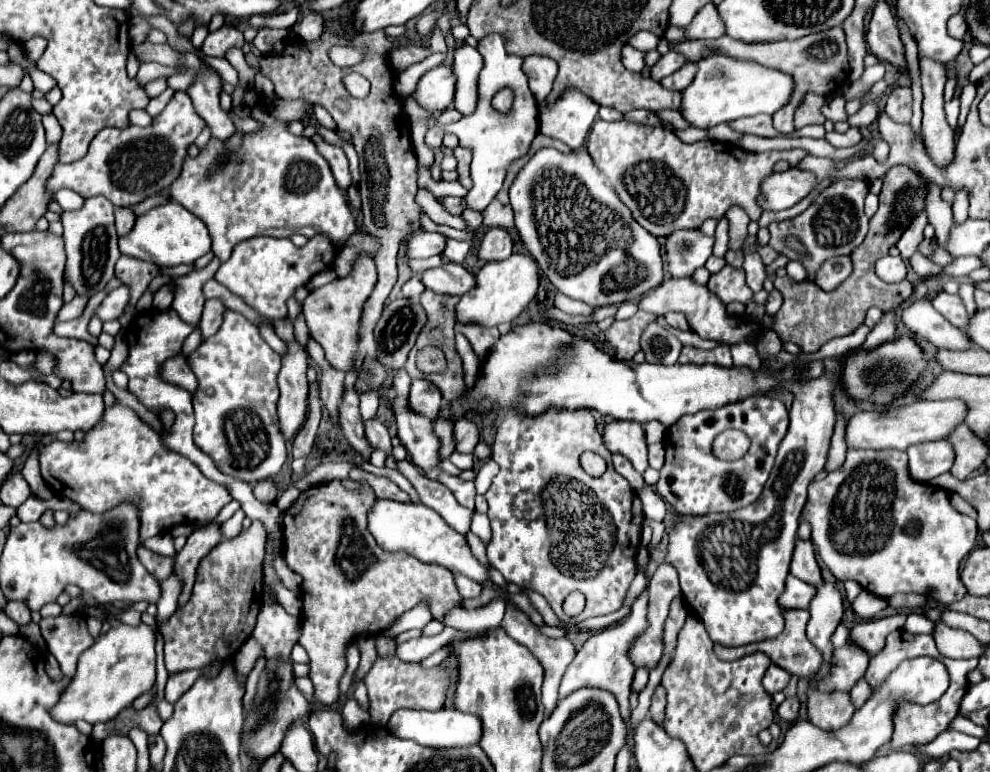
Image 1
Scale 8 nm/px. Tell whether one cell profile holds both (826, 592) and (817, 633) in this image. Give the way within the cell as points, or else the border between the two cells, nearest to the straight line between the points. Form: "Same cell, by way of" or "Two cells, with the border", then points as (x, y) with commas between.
Same cell, by way of (823, 615)

